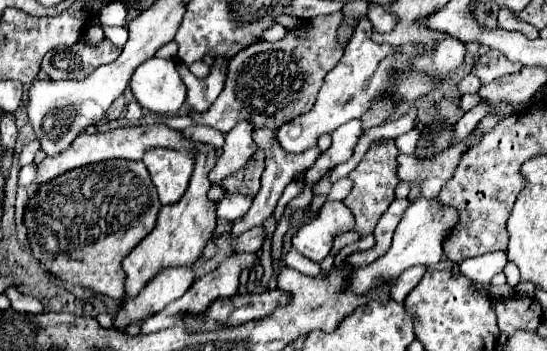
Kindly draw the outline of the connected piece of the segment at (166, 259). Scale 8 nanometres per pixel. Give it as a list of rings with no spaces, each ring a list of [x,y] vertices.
[[[206,143],[198,145],[198,153],[194,159],[196,165],[186,193],[180,197],[180,201],[172,205],[164,205],[160,209],[154,231],[146,235],[146,239],[142,239],[140,245],[136,245],[132,253],[122,261],[122,267],[126,271],[126,297],[138,295],[140,289],[144,289],[144,285],[148,283],[148,279],[152,279],[152,275],[156,275],[164,267],[192,265],[194,259],[200,255],[204,243],[212,239],[216,227],[216,203],[208,197],[208,191],[212,187],[208,173],[216,165],[216,159],[218,159],[218,149],[214,145],[206,145]]]

